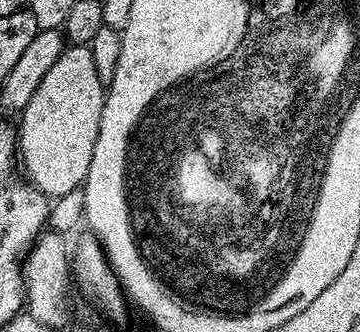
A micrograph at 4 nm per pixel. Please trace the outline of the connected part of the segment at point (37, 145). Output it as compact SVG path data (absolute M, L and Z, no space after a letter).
M66 47L52 70L44 74L44 82L32 94L32 102L20 113L22 125L19 123L16 128L21 167L30 183L48 198L83 187L88 166L92 166L92 150L96 150L105 105L106 92L89 47Z

